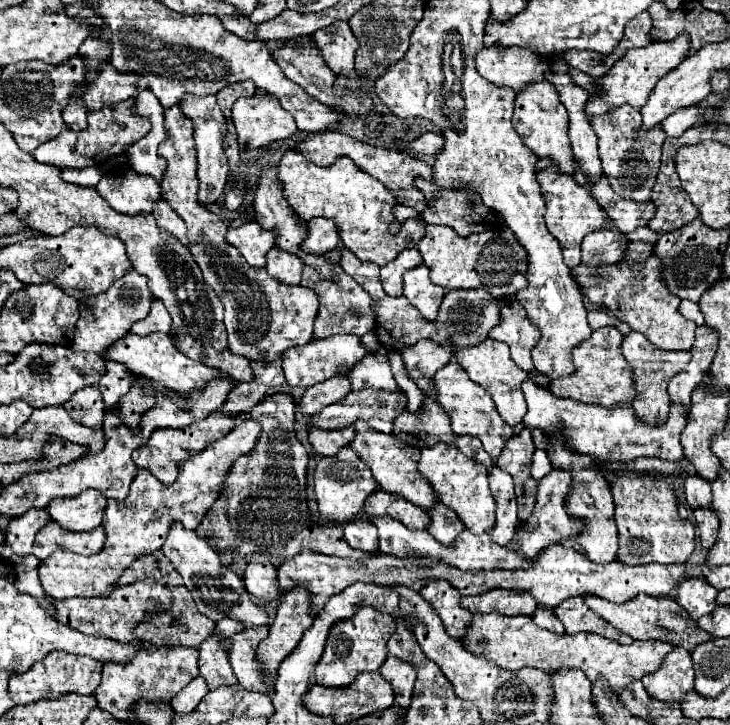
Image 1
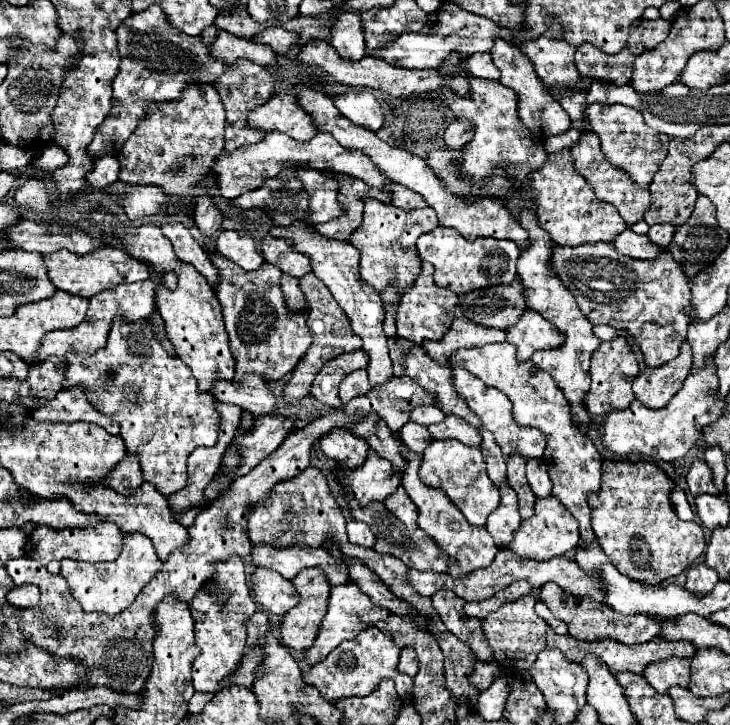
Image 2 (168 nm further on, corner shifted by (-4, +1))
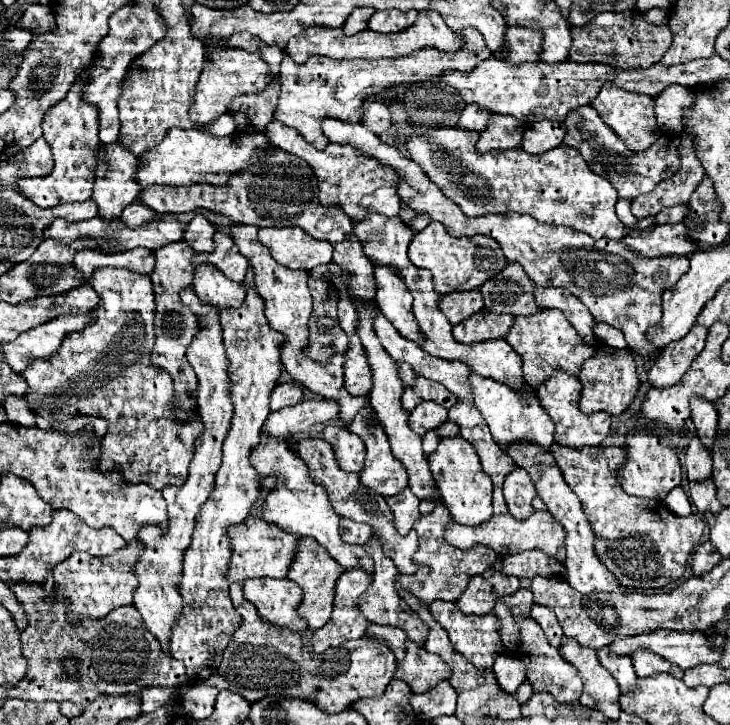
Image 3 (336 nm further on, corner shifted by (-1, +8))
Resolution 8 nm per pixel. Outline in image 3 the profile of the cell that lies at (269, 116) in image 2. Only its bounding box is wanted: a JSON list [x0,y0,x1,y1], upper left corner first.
[274,29,492,149]

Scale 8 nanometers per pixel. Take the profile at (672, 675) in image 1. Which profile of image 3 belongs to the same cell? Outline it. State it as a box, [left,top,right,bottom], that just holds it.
[630,649,684,679]

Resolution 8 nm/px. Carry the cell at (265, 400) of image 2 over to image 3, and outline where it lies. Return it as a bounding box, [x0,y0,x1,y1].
[270,383,302,411]

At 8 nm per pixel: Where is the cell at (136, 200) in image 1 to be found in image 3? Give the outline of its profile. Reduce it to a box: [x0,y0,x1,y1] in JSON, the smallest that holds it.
[122,203,156,227]

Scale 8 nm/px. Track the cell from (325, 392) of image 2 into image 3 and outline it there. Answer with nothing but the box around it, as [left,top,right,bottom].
[230,225,368,425]

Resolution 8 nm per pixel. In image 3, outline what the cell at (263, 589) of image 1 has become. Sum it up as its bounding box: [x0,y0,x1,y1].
[244,577,308,633]

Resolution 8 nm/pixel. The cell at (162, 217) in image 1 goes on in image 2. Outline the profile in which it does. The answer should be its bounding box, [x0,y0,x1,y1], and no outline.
[161,222,219,288]

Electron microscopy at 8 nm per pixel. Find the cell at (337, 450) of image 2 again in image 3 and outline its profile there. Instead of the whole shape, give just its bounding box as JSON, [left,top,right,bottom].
[324,425,366,473]

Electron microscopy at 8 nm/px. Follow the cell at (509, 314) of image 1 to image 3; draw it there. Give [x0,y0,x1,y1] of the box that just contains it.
[506,309,598,389]

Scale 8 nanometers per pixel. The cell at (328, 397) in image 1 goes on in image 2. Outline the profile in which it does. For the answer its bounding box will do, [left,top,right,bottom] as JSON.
[339,370,369,404]

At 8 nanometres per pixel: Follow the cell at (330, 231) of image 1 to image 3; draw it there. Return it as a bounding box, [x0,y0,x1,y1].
[264,119,400,219]

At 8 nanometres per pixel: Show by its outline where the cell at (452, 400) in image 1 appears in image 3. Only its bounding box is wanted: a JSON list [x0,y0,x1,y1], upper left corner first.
[470,373,554,449]

